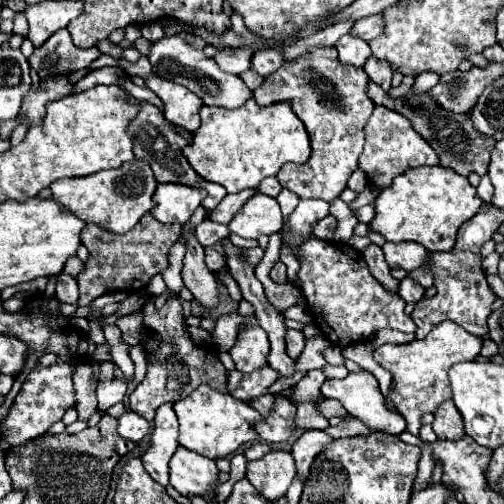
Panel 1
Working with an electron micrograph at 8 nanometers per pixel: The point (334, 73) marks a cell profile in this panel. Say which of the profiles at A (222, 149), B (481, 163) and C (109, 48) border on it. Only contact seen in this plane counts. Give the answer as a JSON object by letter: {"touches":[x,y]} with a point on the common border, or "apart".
{"A":{"touches":[299,120]},"B":{"touches":[368,96]},"C":"apart"}

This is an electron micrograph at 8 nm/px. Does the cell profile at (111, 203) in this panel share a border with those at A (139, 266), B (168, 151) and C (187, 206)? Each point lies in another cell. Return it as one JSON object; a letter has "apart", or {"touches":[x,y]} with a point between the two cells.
{"A":{"touches":[116,232]},"B":{"touches":[148,167]},"C":{"touches":[151,198]}}

